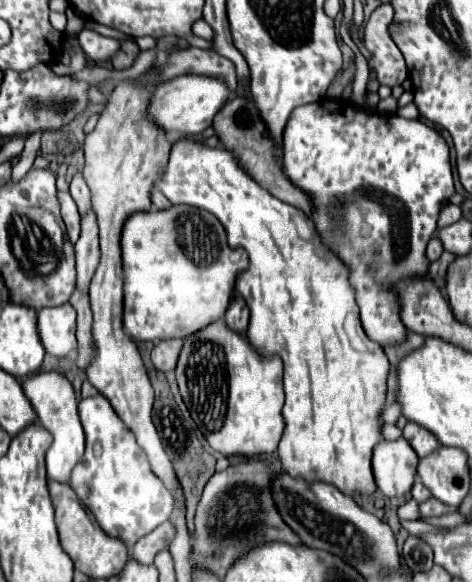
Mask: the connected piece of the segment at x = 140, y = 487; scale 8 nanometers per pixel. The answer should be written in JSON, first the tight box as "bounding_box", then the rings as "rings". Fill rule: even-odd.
{"bounding_box":[70,396,174,550],"rings":[[[104,396],[84,398],[78,404],[80,422],[86,432],[86,452],[76,464],[70,486],[78,498],[94,512],[100,526],[126,542],[128,550],[156,526],[170,520],[174,500],[162,482],[152,474],[142,448],[138,448],[134,434],[118,420],[118,414]]]}

